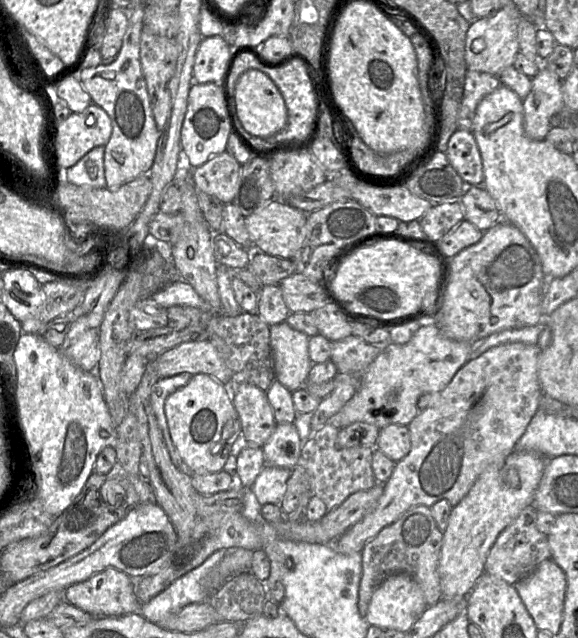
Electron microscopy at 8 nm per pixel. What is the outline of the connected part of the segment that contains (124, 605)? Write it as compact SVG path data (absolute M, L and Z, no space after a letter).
M107 568L86 581L70 585L64 590L64 599L93 617L112 617L136 613L143 605L134 594L133 579L116 568Z

